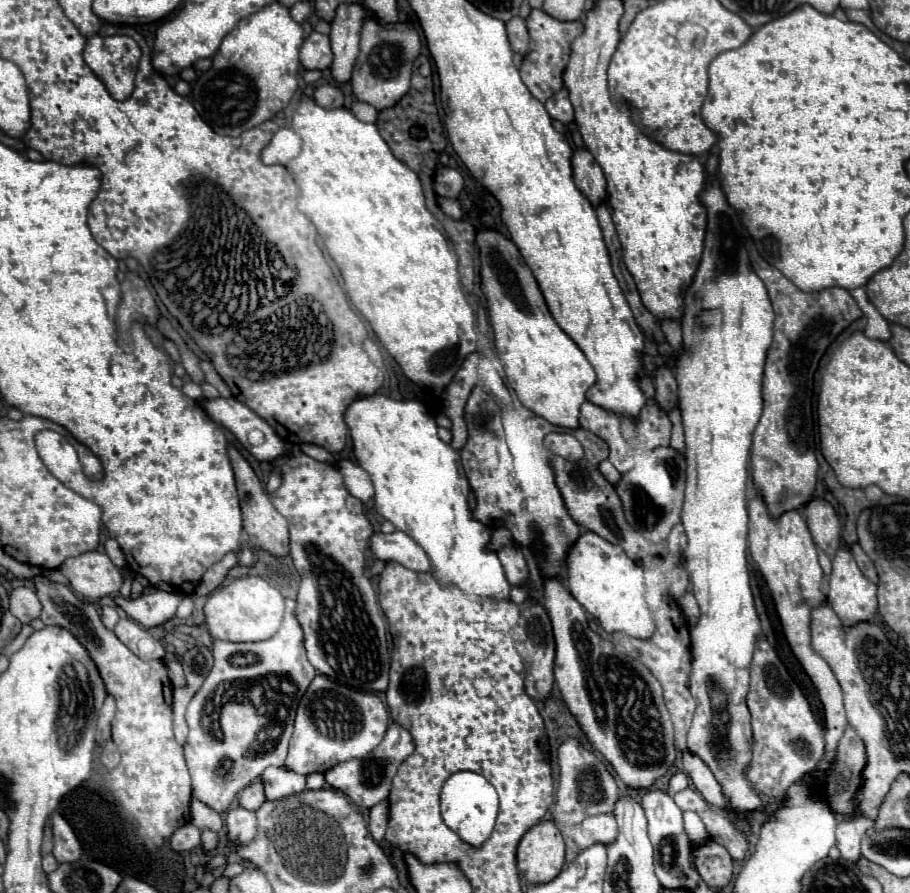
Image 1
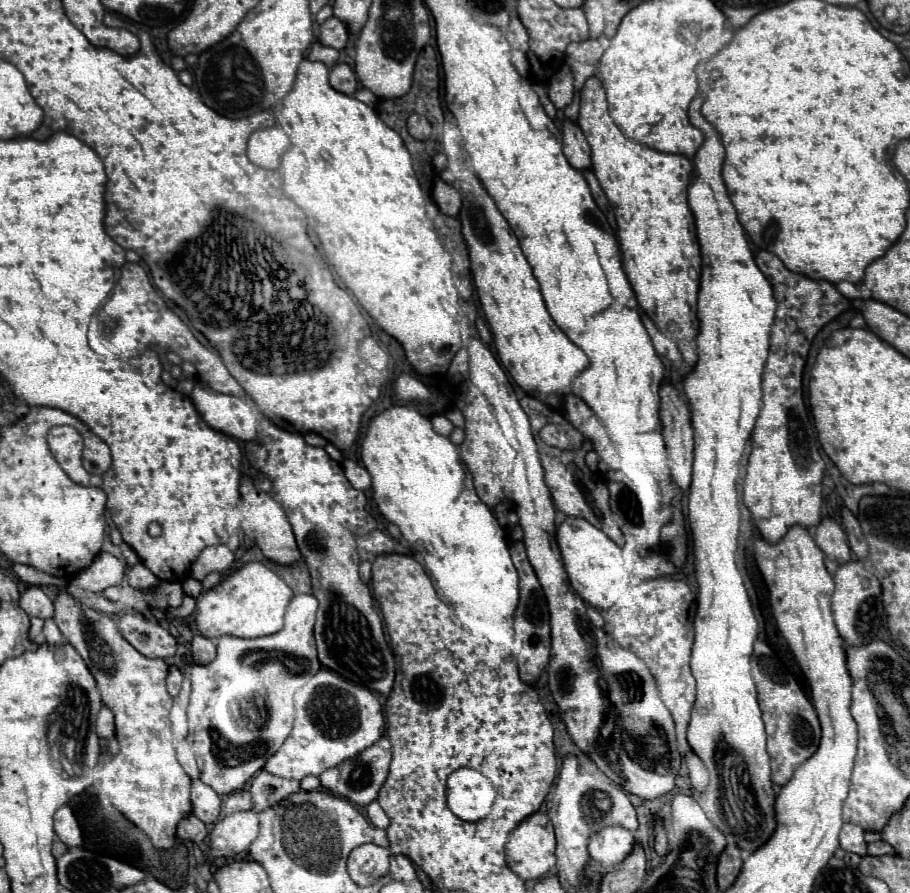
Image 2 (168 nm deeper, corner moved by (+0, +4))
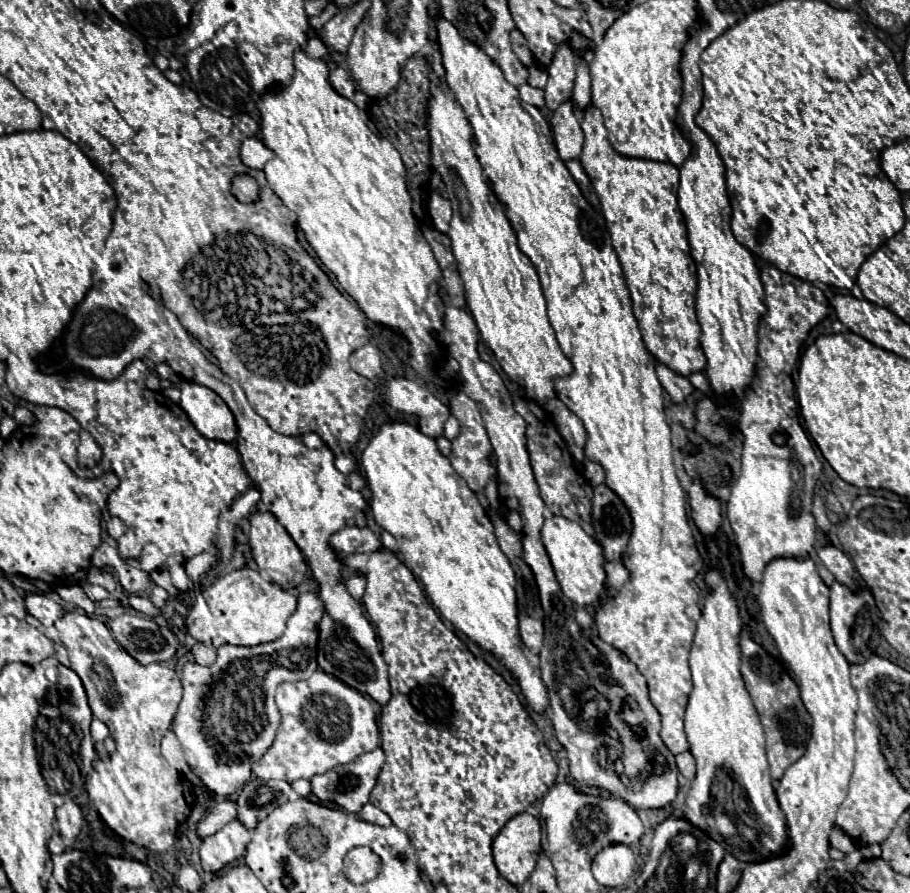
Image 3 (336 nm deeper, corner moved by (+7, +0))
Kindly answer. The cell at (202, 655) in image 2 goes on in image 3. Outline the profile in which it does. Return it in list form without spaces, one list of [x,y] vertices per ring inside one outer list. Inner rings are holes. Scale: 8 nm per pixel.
[[[195,644],[193,646],[193,658],[197,664],[201,666],[209,666],[215,662],[215,656],[217,656],[217,650],[213,646],[205,646],[205,644]]]

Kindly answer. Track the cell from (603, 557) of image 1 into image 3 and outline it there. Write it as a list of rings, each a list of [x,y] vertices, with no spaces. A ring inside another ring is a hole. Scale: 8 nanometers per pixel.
[[[549,516],[543,522],[541,528],[541,544],[547,550],[549,562],[553,566],[555,578],[563,590],[563,594],[579,604],[597,604],[603,596],[603,582],[605,582],[605,572],[603,572],[603,554],[601,548],[581,530],[581,526],[575,520],[567,520],[563,516]]]

